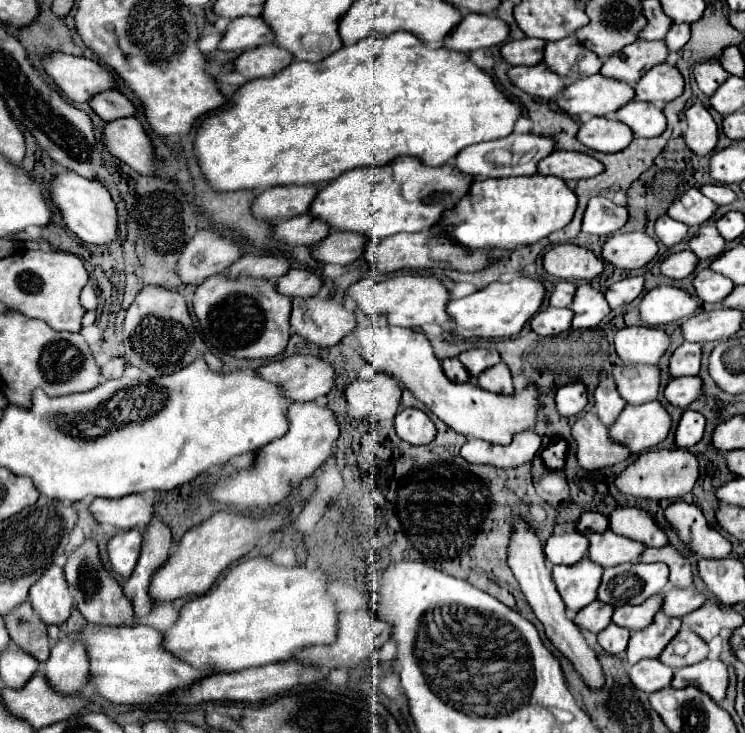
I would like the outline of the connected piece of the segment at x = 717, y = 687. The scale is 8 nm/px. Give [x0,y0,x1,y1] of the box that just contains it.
[671,658,729,704]

